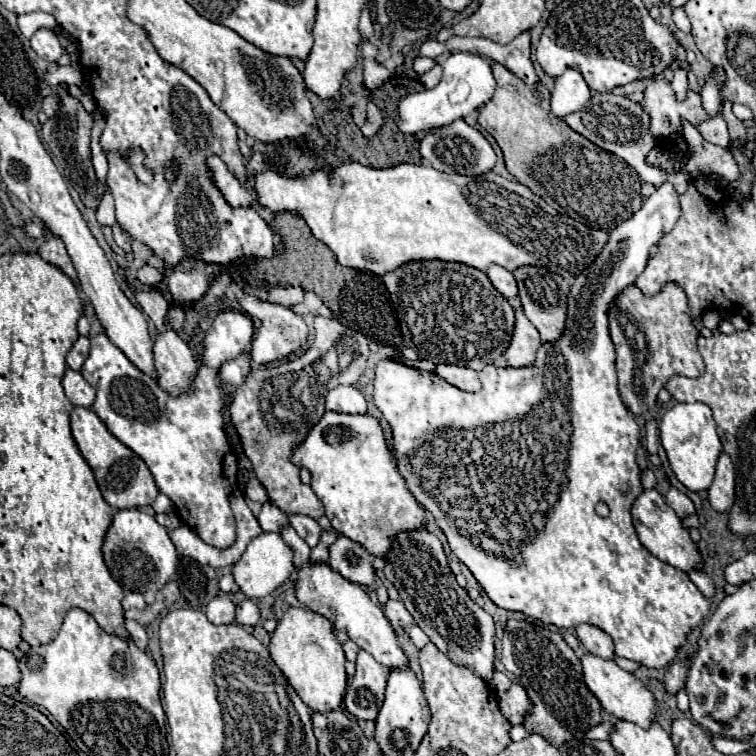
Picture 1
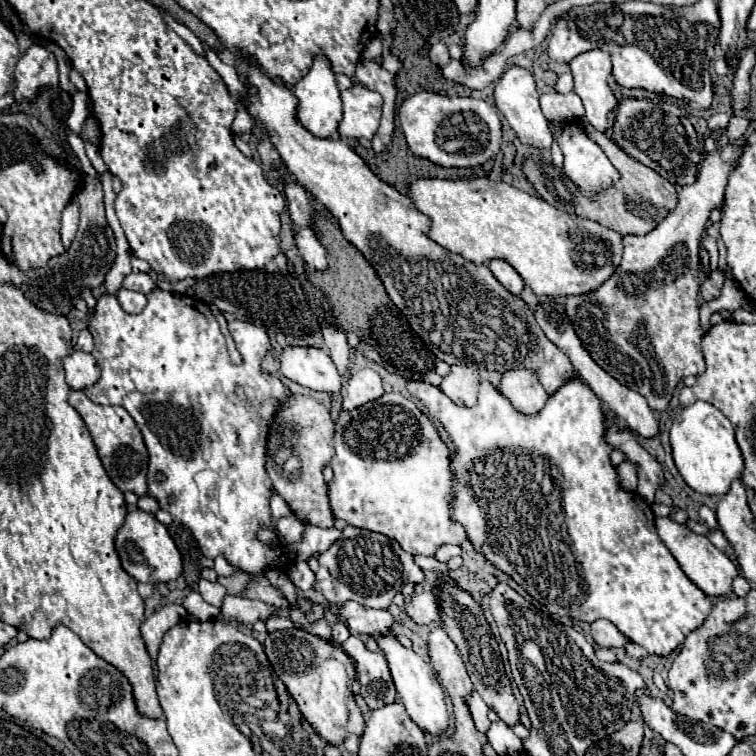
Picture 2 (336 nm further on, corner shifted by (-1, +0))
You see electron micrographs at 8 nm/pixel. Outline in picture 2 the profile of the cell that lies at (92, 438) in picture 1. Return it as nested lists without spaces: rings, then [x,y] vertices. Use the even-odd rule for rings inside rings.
[[[70,392],[68,398],[70,406],[76,408],[76,412],[82,416],[86,428],[92,434],[92,440],[96,444],[98,456],[110,476],[110,480],[122,490],[122,492],[134,492],[136,496],[144,496],[148,494],[148,486],[146,486],[146,472],[148,472],[148,452],[142,440],[140,430],[136,428],[134,420],[130,418],[130,414],[118,406],[100,406],[94,404],[92,400],[86,398],[84,392]]]

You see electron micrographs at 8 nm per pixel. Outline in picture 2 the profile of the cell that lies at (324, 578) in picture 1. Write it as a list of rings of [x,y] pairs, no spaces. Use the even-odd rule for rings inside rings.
[[[374,634],[372,638],[378,642],[380,652],[386,656],[388,668],[392,672],[392,678],[394,678],[394,684],[396,684],[396,690],[398,690],[398,698],[406,706],[408,716],[424,732],[438,734],[438,732],[446,730],[448,714],[446,714],[446,704],[444,704],[444,690],[436,680],[434,668],[428,662],[424,662],[412,648],[404,648],[394,634]]]

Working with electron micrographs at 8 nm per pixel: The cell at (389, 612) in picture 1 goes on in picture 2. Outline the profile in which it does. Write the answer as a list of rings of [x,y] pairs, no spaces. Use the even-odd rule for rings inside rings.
[[[434,590],[414,592],[412,598],[406,602],[404,610],[416,624],[432,624],[432,622],[436,622],[440,618]]]

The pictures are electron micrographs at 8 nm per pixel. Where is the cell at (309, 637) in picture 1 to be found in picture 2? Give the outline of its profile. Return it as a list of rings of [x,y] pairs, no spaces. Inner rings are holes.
[[[278,630],[268,634],[264,650],[274,672],[286,684],[300,712],[320,734],[320,738],[324,738],[328,744],[338,744],[348,734],[364,732],[364,718],[352,694],[356,668],[352,658],[342,648],[306,630]]]

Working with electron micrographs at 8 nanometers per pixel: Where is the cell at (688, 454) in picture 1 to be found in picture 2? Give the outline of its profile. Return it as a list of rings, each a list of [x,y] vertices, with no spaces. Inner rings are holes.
[[[696,402],[676,416],[670,428],[670,444],[676,468],[684,482],[700,494],[722,496],[730,490],[730,482],[742,474],[744,462],[742,452],[734,440],[734,428],[730,420],[708,402]]]

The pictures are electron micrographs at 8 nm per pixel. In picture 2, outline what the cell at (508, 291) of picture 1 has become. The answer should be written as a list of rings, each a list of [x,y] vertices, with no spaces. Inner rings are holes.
[[[492,260],[490,262],[490,272],[494,274],[494,278],[508,290],[512,292],[514,296],[520,296],[522,288],[524,288],[524,280],[520,278],[520,274],[504,260]]]

